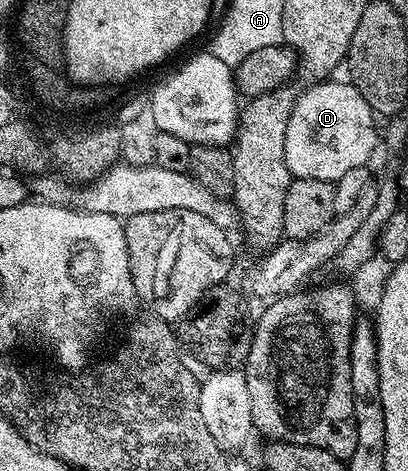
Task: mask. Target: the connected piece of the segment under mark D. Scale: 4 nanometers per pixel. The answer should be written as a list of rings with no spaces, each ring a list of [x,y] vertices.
[[[316,81],[304,92],[295,96],[292,112],[286,121],[286,141],[284,142],[284,160],[286,169],[290,169],[293,179],[317,179],[335,184],[337,179],[346,177],[350,169],[368,167],[372,154],[376,151],[377,116],[372,114],[366,97],[358,93],[351,82],[332,83],[333,81]]]

